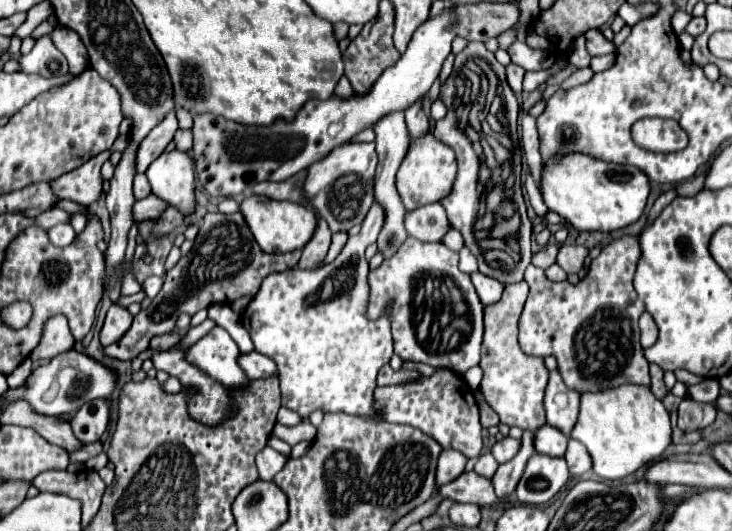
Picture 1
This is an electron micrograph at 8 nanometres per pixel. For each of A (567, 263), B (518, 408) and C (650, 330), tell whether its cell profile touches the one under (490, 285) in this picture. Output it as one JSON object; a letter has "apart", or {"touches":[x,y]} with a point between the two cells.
{"A":"apart","B":{"touches":[498,299]},"C":"apart"}

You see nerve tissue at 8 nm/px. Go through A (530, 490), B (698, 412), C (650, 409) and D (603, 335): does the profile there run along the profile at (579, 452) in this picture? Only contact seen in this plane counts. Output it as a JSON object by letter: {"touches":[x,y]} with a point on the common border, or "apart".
{"A":{"touches":[567,467]},"B":"apart","C":{"touches":[586,450]},"D":"apart"}

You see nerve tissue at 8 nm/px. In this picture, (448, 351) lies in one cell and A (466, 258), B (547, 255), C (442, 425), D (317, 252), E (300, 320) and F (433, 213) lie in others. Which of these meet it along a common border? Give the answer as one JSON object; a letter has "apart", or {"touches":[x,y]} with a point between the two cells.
{"A":{"touches":[459,266]},"B":"apart","C":{"touches":[445,367]},"D":"apart","E":{"touches":[380,315]},"F":{"touches":[424,241]}}

